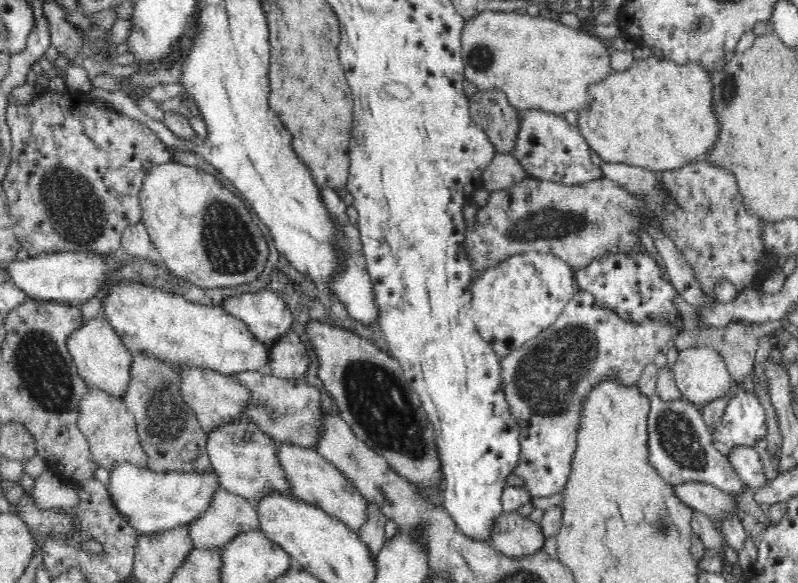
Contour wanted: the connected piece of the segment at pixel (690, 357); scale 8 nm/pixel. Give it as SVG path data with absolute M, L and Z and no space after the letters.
M706 344L680 351L673 372L682 397L699 407L731 395L736 388L722 356Z

